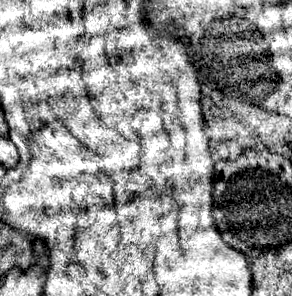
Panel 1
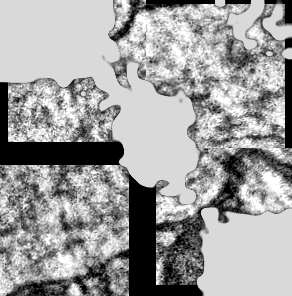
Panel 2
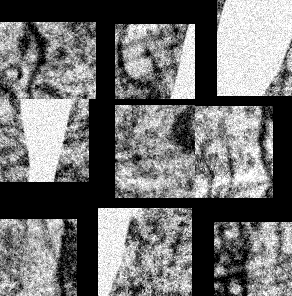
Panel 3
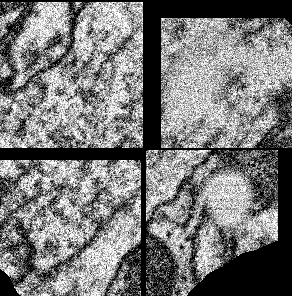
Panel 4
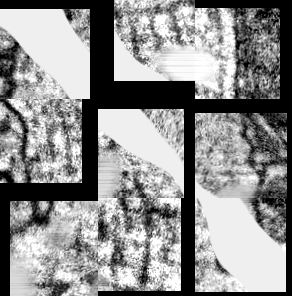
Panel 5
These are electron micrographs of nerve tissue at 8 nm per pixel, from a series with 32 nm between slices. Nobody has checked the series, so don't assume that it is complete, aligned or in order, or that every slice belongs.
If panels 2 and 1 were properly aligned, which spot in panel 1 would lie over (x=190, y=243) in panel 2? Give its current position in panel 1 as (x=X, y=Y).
(x=226, y=79)

